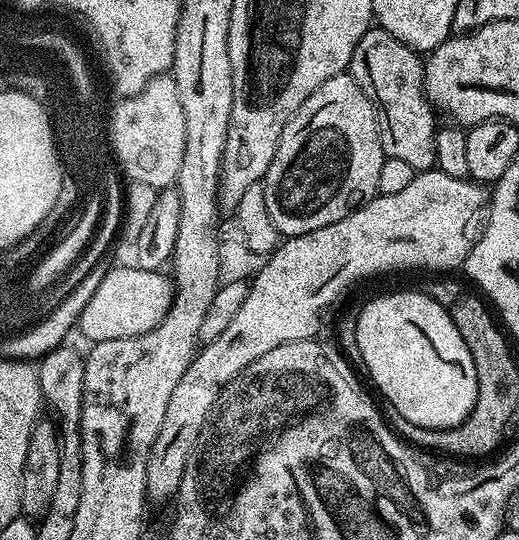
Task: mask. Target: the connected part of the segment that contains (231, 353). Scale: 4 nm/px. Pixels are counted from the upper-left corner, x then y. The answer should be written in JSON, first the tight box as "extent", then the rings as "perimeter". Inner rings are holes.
{"extent":[146,169,490,500],"perimeter":[[[433,169],[417,173],[414,181],[410,181],[410,185],[406,185],[406,189],[398,193],[377,194],[346,217],[342,217],[342,221],[322,225],[322,229],[314,229],[310,233],[285,238],[261,262],[265,263],[261,265],[260,272],[250,279],[246,301],[242,301],[242,309],[238,309],[234,321],[230,321],[229,327],[221,335],[214,337],[214,341],[203,344],[197,350],[186,373],[182,373],[182,381],[178,381],[174,393],[170,393],[170,406],[166,409],[166,417],[162,417],[162,429],[154,441],[154,449],[150,449],[150,461],[146,465],[148,499],[171,500],[175,496],[176,490],[180,488],[182,473],[186,469],[186,461],[192,455],[194,445],[208,420],[208,414],[214,409],[224,386],[239,371],[246,369],[250,361],[258,361],[262,353],[270,353],[270,349],[278,349],[278,345],[313,338],[319,332],[316,330],[320,327],[320,314],[344,290],[347,292],[356,278],[380,275],[383,271],[400,271],[403,267],[421,267],[424,271],[432,271],[428,273],[448,273],[451,272],[448,271],[451,267],[459,268],[480,237],[489,206],[490,191],[485,184],[478,183],[471,177],[450,177]]]}

